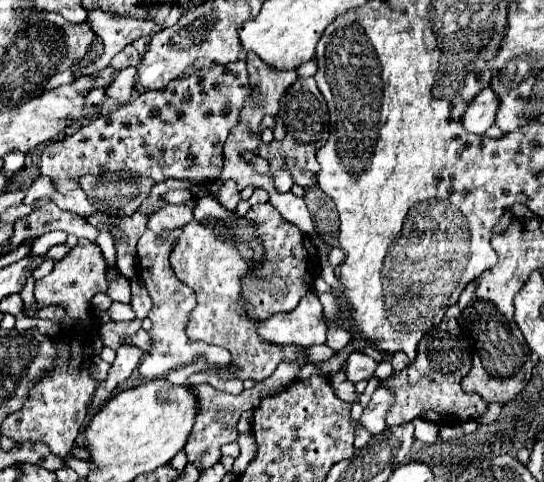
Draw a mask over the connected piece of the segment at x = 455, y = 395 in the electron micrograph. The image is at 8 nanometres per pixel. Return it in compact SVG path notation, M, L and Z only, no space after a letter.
M445 317L437 327L427 331L419 341L417 357L409 365L405 353L395 353L391 359L395 375L381 381L395 389L395 405L387 413L387 425L409 423L415 417L423 417L435 425L457 425L481 419L487 411L487 403L479 399L479 395L467 395L461 389L461 379L471 371L473 353L475 345L461 329L457 317Z

